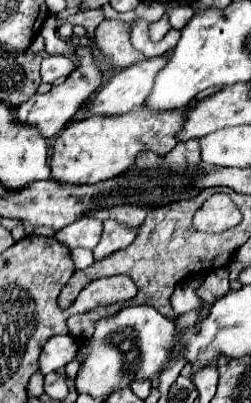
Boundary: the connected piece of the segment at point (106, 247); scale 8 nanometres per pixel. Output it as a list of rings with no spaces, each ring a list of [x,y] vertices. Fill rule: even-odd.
[[[105,220],[103,222],[103,238],[93,248],[95,260],[99,260],[99,258],[103,258],[115,250],[125,248],[129,242],[133,242],[133,238],[137,236],[137,230],[139,228],[127,228],[127,226],[119,224],[117,220]]]

